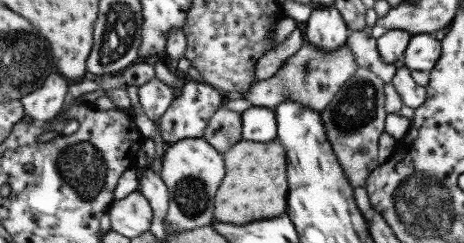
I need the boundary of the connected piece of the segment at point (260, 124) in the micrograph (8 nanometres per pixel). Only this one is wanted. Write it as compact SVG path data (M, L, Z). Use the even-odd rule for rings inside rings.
M249 106L242 113L242 137L263 143L277 138L277 118L273 109Z

